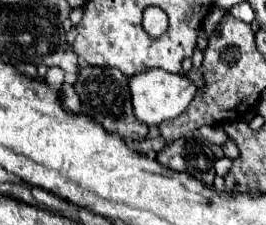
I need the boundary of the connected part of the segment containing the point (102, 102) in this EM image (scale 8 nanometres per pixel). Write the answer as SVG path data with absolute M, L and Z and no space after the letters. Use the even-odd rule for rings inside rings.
M81 63L81 73L77 75L75 81L75 89L81 97L83 103L83 113L91 115L95 121L99 121L107 131L111 133L119 133L123 139L127 141L143 141L147 137L149 127L143 125L141 121L137 121L137 117L133 115L131 109L131 91L129 91L129 79L117 71L117 69L99 69L99 67L91 67L91 65L83 65Z

